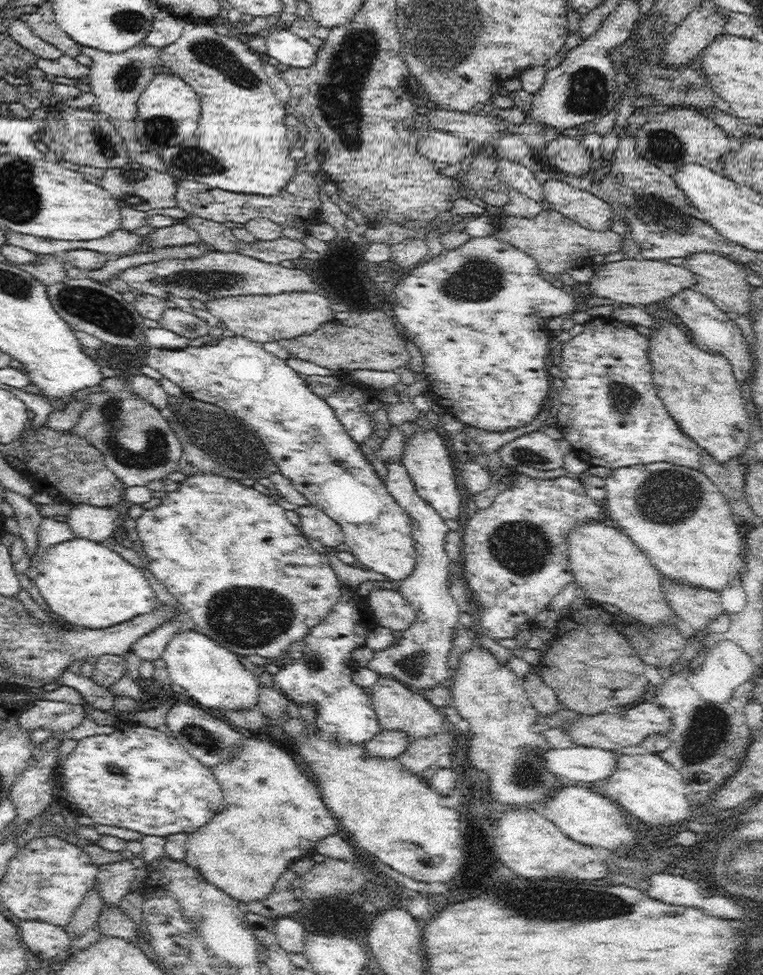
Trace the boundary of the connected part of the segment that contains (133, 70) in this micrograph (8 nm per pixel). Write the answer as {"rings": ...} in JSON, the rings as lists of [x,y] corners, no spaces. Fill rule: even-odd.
{"rings":[[[145,42],[132,46],[126,52],[112,53],[82,46],[82,54],[90,56],[92,59],[88,78],[90,79],[89,86],[95,97],[95,110],[134,128],[132,118],[137,114],[135,110],[137,101],[153,76],[158,74],[154,71],[154,66],[161,66],[160,51],[161,48],[148,46]]]}

